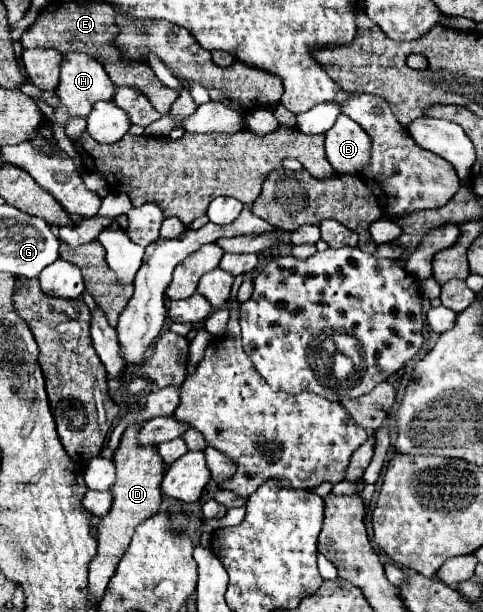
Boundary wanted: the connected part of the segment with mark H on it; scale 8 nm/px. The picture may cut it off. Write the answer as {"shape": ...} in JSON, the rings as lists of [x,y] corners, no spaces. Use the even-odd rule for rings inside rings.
{"shape":[[[69,52],[63,56],[61,82],[55,92],[69,114],[89,116],[97,100],[113,100],[117,86],[93,56]]]}

